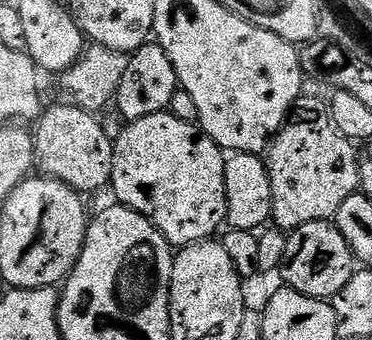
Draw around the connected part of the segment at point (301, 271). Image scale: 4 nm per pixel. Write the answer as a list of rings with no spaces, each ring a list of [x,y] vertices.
[[[321,219],[308,225],[300,225],[289,232],[288,249],[284,253],[284,261],[280,268],[282,283],[293,291],[304,293],[313,299],[333,300],[344,285],[354,276],[356,260],[352,249],[348,249],[348,241],[340,237],[340,229],[333,222]]]

